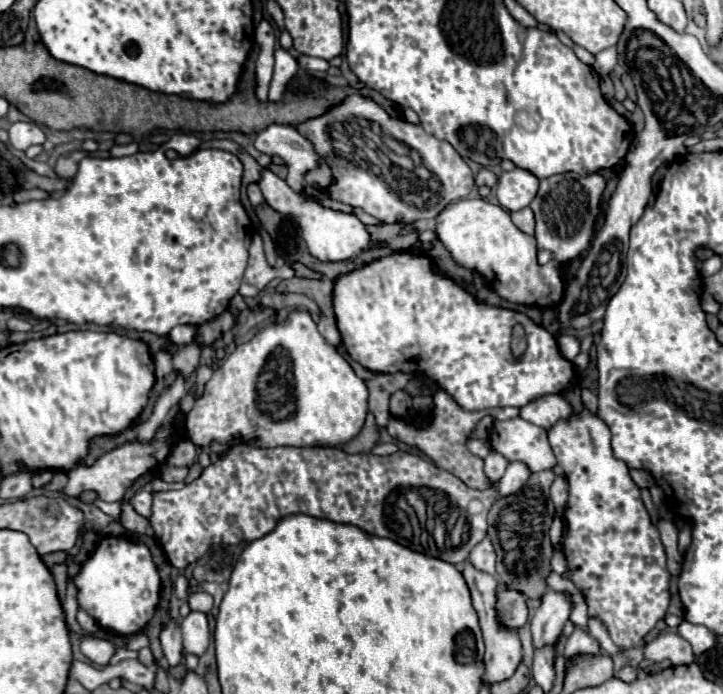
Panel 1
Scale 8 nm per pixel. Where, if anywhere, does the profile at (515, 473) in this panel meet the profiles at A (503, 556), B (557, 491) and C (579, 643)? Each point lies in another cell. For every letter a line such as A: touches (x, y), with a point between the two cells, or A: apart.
A: touches (518, 489)
B: apart
C: apart

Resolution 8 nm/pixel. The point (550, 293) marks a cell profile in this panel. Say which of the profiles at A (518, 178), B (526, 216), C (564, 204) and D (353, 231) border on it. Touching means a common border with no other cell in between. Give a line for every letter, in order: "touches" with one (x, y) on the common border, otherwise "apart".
A: touches (504, 208)
B: touches (519, 228)
C: touches (536, 255)
D: apart

